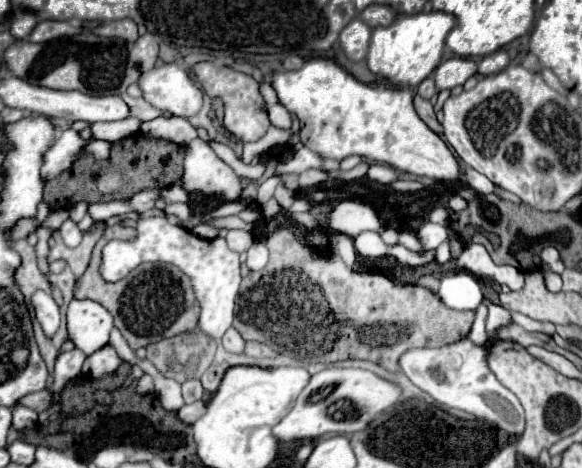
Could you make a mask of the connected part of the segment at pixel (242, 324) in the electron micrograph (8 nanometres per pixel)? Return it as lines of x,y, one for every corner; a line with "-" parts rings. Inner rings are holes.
292,229
274,231
266,239
266,247
270,251
268,265
262,271
246,275
240,285
234,327
240,331
240,335
246,341
266,343
272,349
278,349
278,353
298,359
302,363
318,363
318,361
334,363
344,359
368,359
396,373
400,371
398,357
406,353
406,349
450,345
466,337
474,323
476,311
446,309
446,305
442,305
438,295
434,295
430,289
420,285
400,287
390,281
390,287
388,287
388,279
386,279
386,287
374,287
374,297
372,297
372,287
360,287
364,279
360,277
360,273
346,269
344,261
336,251
320,253
316,249
310,249
308,245
300,243
300,239
294,235
-
320,333
330,333
334,337
332,347
322,353
320,353

